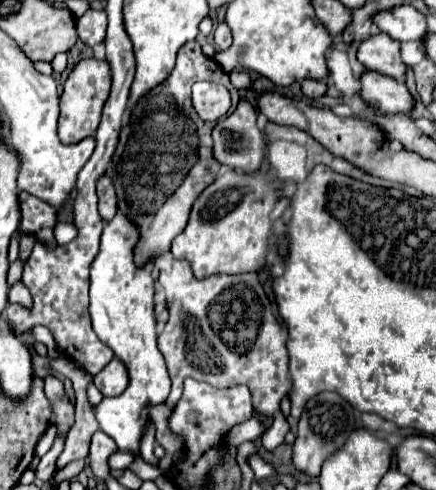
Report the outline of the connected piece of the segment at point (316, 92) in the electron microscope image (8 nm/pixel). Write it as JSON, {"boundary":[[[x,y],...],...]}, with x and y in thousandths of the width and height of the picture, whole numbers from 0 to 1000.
{"boundary":[[[697,161],[693,165],[693,190],[711,202],[729,202],[748,190],[748,169],[743,165],[711,165],[711,161]]]}

